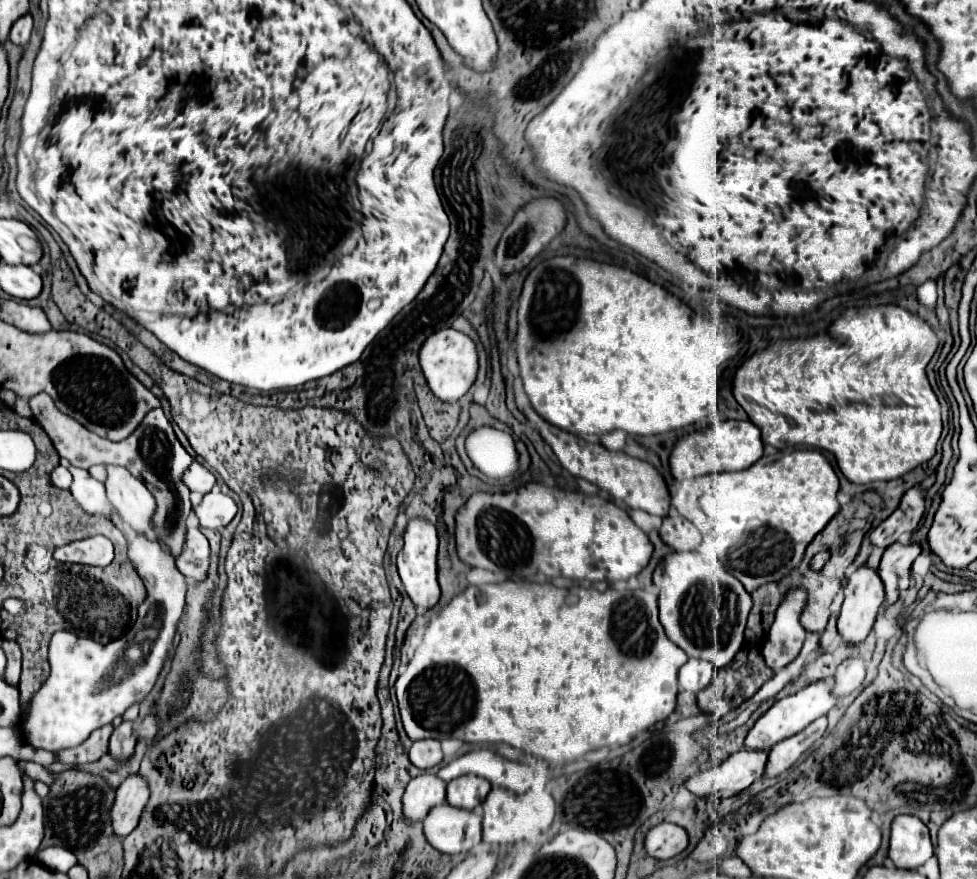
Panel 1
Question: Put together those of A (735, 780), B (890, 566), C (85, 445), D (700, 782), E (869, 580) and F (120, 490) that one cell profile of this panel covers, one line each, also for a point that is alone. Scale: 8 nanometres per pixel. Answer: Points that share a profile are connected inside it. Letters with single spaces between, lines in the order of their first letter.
A D
B
C
E
F

